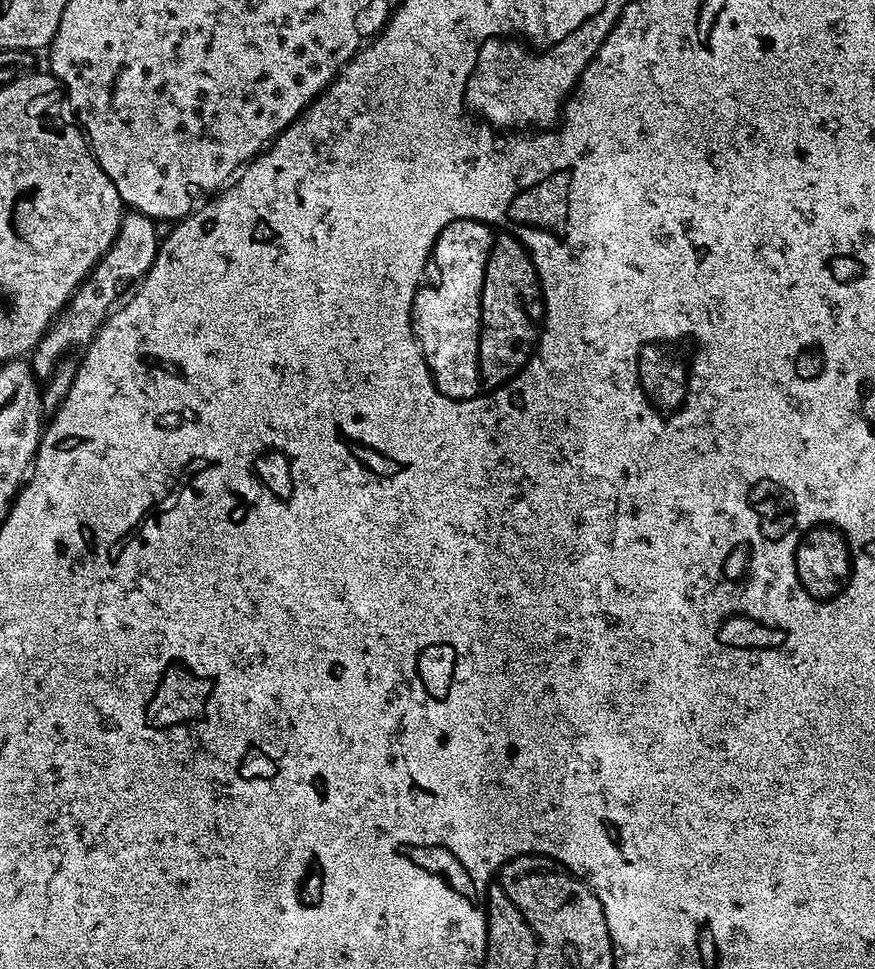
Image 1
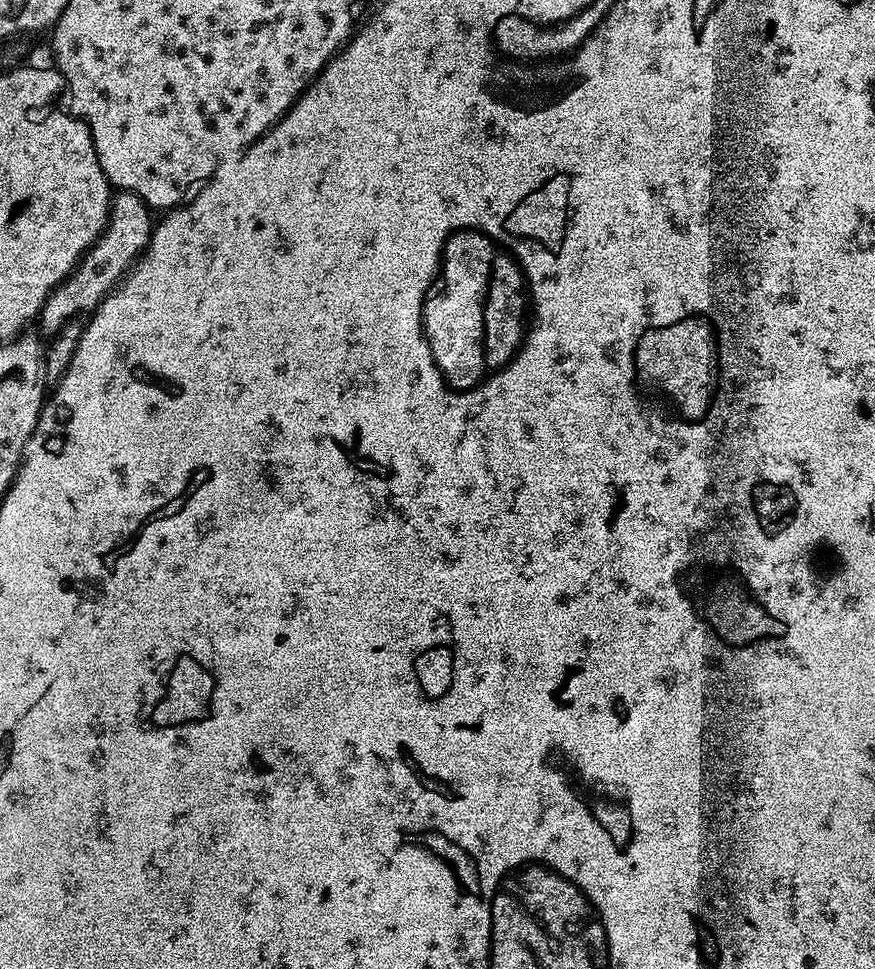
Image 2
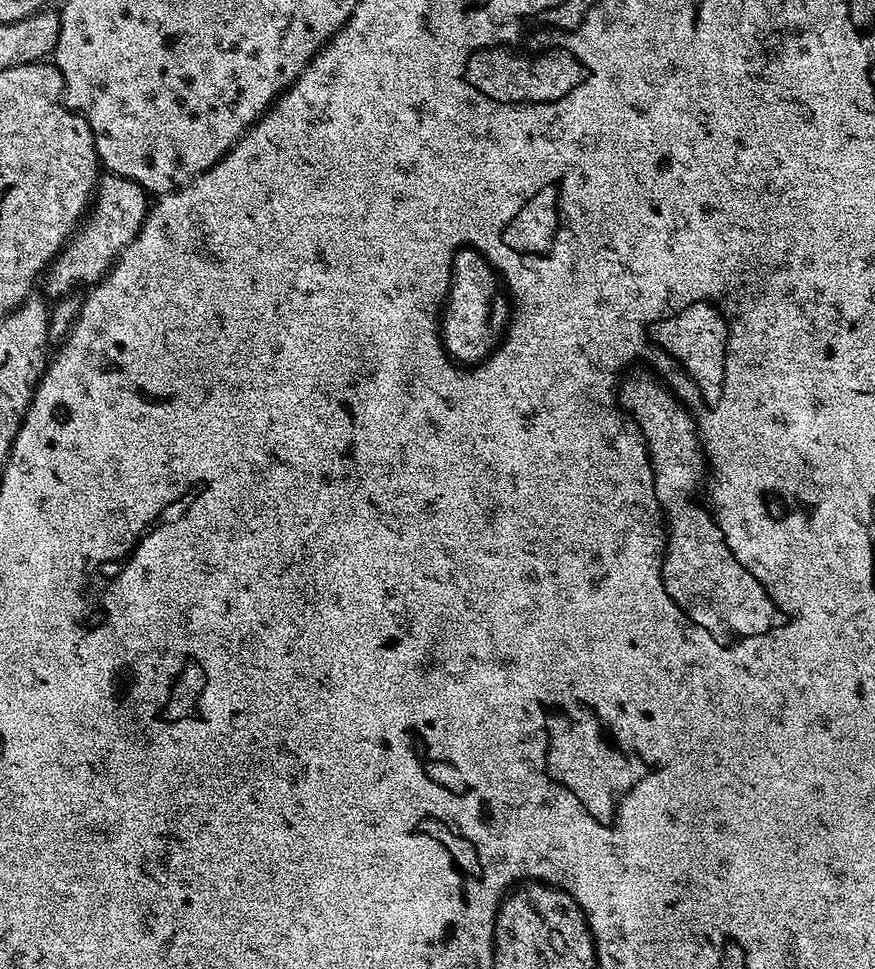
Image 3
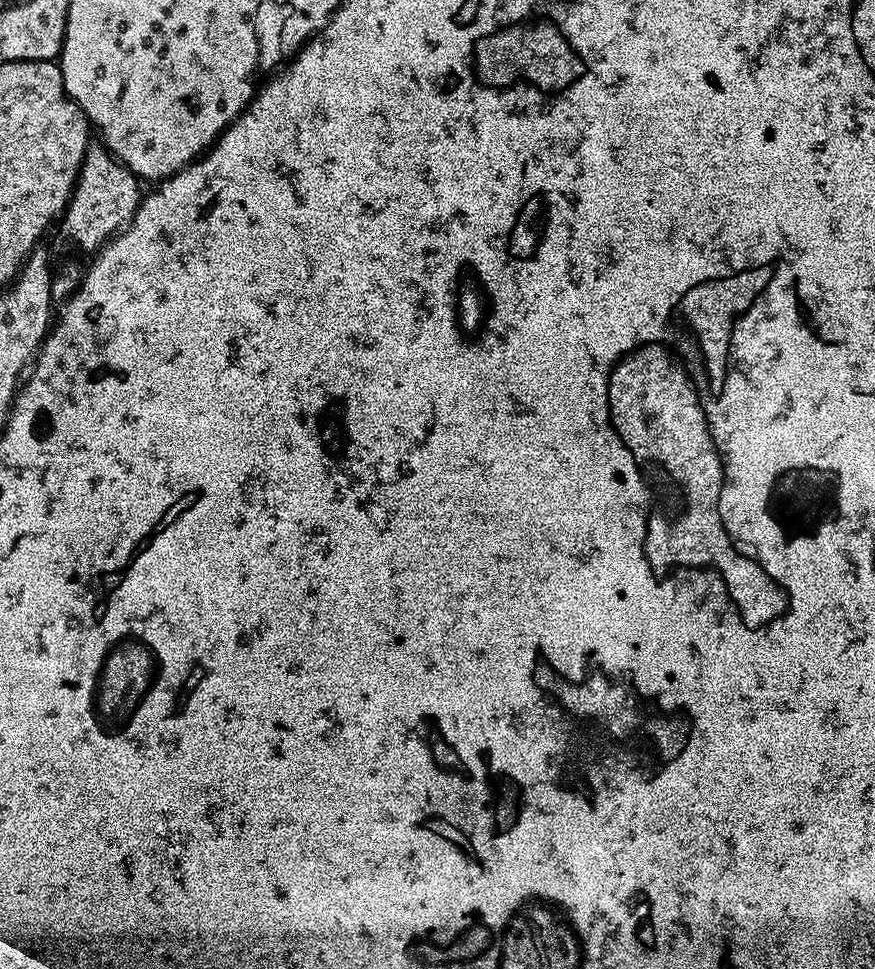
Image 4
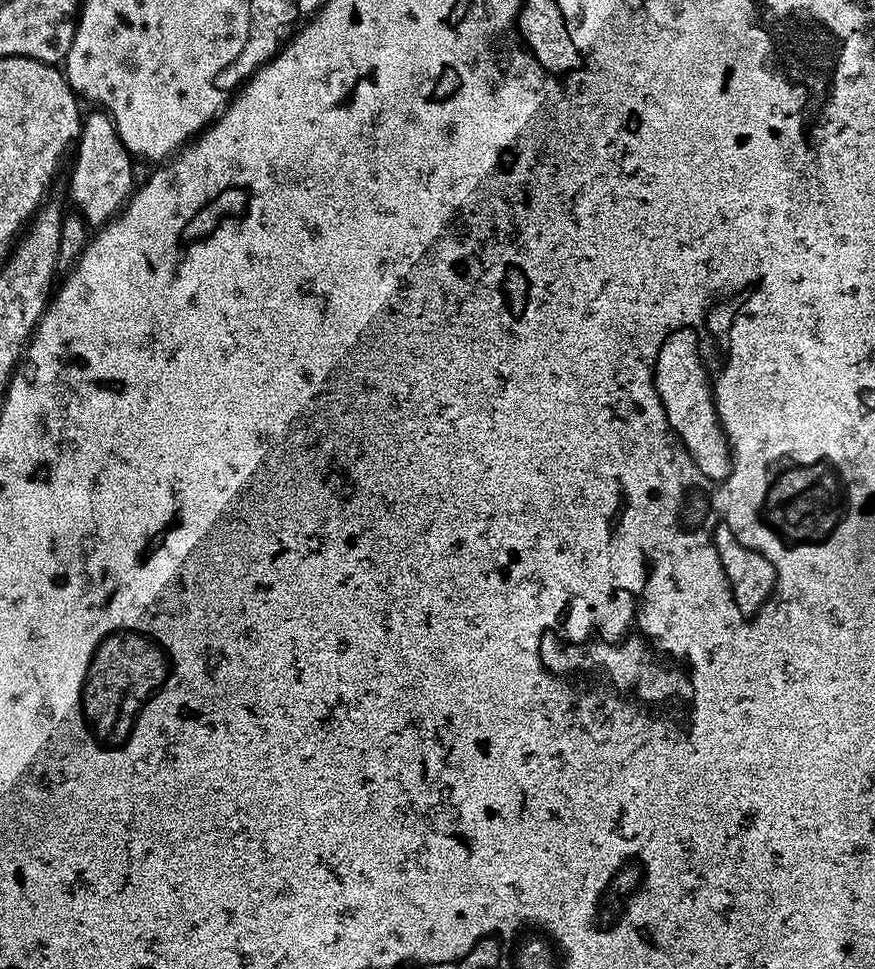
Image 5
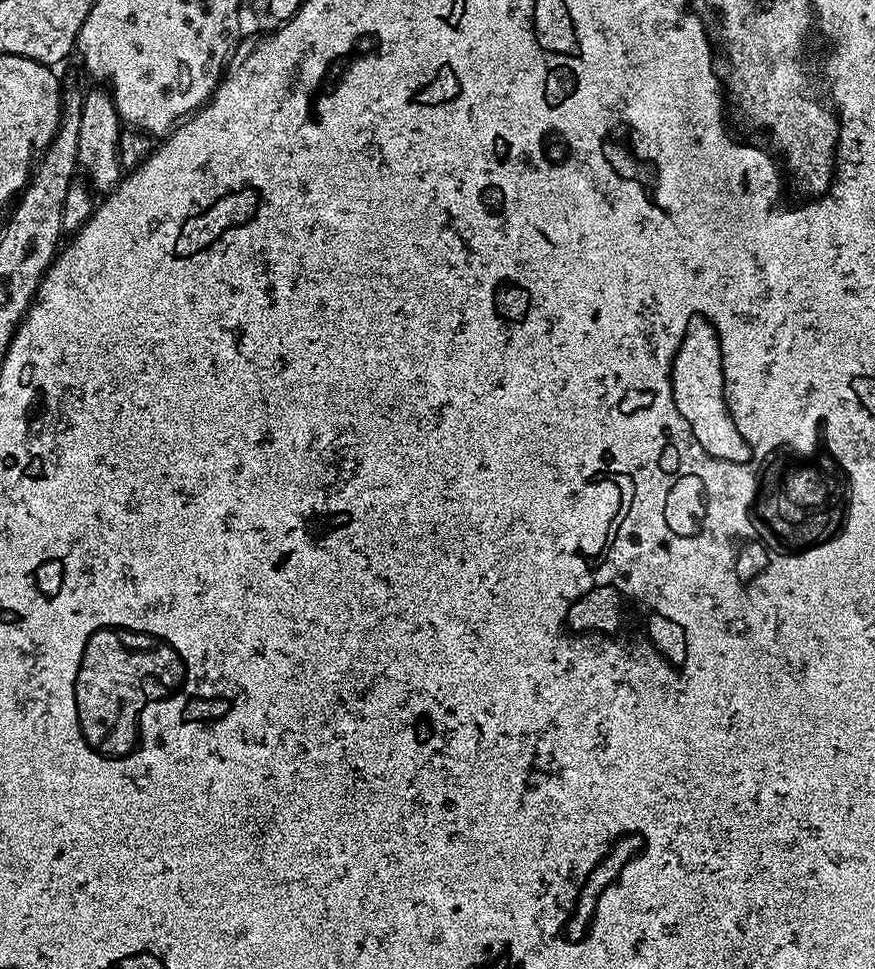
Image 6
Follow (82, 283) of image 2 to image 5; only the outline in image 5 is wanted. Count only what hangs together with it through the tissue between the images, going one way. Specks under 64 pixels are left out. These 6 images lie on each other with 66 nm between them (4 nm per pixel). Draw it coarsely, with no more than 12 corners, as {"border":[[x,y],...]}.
{"border":[[103,110],[83,117],[68,192],[89,229],[120,215],[132,164]]}

